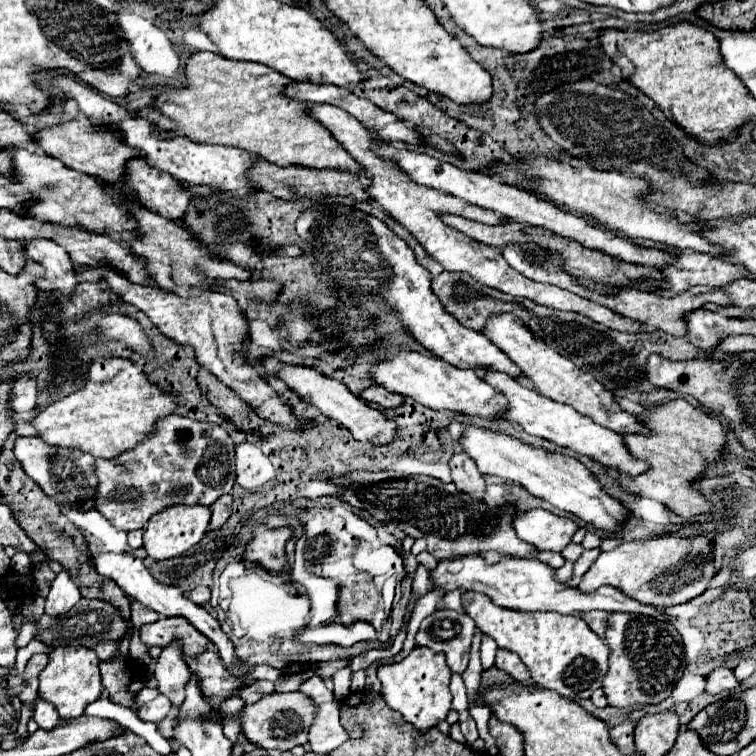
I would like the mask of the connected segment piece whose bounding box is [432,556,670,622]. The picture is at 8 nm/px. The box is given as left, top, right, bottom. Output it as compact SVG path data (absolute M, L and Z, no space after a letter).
M462 556L452 560L442 560L432 570L434 586L442 586L446 590L464 588L474 592L488 594L494 604L502 608L514 608L524 612L536 612L536 610L552 610L560 614L572 614L572 612L588 612L588 610L604 610L604 612L634 612L634 614L650 614L654 618L670 622L670 618L664 614L664 608L656 608L652 604L640 604L638 600L632 600L630 596L624 596L618 588L604 586L596 592L580 592L578 588L568 586L566 582L556 580L556 570L536 558L504 558L492 566L486 566L482 556Z

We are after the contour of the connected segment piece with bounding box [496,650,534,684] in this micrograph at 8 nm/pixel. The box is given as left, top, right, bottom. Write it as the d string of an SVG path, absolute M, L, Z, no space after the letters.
M498 650L496 654L496 668L508 672L510 676L514 676L516 682L522 682L522 684L534 684L532 676L528 674L528 668L524 668L522 660L514 654L514 652L508 652L508 650Z

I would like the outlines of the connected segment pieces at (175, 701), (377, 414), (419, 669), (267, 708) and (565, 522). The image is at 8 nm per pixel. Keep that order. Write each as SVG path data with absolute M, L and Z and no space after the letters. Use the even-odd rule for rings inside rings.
M168 644L162 648L154 664L154 674L158 680L158 690L170 698L174 708L180 708L184 702L184 684L188 682L188 664L184 660L184 652L180 652L180 644Z
M274 356L260 358L260 364L262 364L262 368L264 368L264 372L266 372L268 376L276 376L276 378L284 380L284 382L288 384L288 388L290 388L292 392L296 392L306 404L316 406L324 416L328 416L330 420L336 420L336 422L340 422L342 426L346 426L356 440L372 442L372 444L388 444L388 442L392 440L394 430L396 430L396 424L394 424L394 422L388 422L380 410L370 408L364 400L360 400L356 394L352 394L352 392L346 388L346 384L342 384L342 382L330 378L330 376L320 374L316 368L284 364L284 362L276 360Z
M414 648L402 662L388 664L388 666L378 666L378 680L382 682L382 696L386 704L400 712L402 718L410 724L414 724L418 730L428 730L436 726L440 720L446 718L450 710L450 682L452 670L448 668L444 656L438 652L432 652L430 648Z
M272 692L260 698L256 704L244 706L242 714L242 732L246 738L260 748L276 748L276 750L290 750L298 744L308 742L308 728L316 718L316 704L308 700L302 692ZM296 716L296 722L294 722Z
M536 508L516 516L514 530L520 540L534 544L538 550L562 552L578 530L578 524L572 518L562 518L548 510Z

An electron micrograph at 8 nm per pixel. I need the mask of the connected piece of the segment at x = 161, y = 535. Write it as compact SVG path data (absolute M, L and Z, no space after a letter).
M176 504L176 508L164 508L164 512L156 512L156 516L152 516L152 520L148 520L146 532L144 532L144 548L146 548L148 556L152 556L154 560L166 560L172 556L180 556L186 550L190 550L194 544L200 542L208 524L210 524L208 506Z

